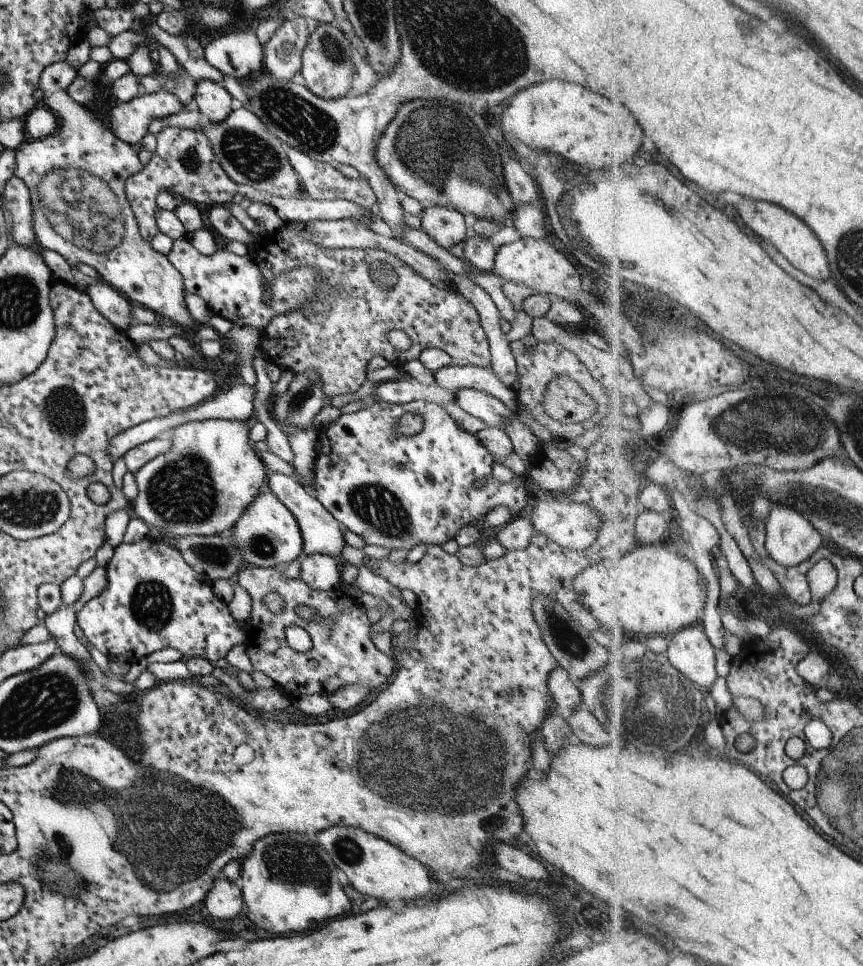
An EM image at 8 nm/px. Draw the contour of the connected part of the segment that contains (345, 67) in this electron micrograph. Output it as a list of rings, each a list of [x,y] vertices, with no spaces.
[[[319,23],[308,36],[300,54],[299,74],[305,81],[304,86],[322,99],[343,96],[350,87],[351,76],[355,73],[355,67],[350,59],[352,47],[338,28],[331,26],[330,23]]]

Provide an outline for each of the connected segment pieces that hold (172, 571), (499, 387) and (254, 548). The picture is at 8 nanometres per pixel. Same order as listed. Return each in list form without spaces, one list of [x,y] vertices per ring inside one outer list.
[[[145,536],[139,542],[121,541],[114,546],[104,569],[106,585],[101,594],[84,602],[75,615],[82,636],[103,656],[119,658],[131,664],[152,652],[171,647],[178,650],[183,659],[201,657],[212,663],[224,658],[232,646],[241,644],[244,639],[241,624],[231,618],[228,605],[212,593],[211,580],[185,563],[167,539],[158,541]]]
[[[447,365],[432,373],[434,382],[445,391],[460,388],[480,390],[500,400],[512,413],[517,412],[516,394],[506,387],[489,367]]]
[[[261,489],[255,498],[251,499],[229,532],[232,541],[236,542],[244,566],[282,568],[302,556],[302,540],[295,518],[268,489]]]

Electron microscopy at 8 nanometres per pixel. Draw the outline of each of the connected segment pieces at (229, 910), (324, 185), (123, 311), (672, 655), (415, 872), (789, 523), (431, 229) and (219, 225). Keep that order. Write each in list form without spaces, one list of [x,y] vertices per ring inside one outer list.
[[[218,877],[211,881],[211,888],[202,900],[206,914],[215,916],[219,920],[233,918],[243,906],[242,894],[237,882],[227,881]]]
[[[293,146],[285,147],[284,153],[300,180],[301,194],[312,199],[345,199],[366,207],[376,201],[366,178],[348,179],[335,165],[310,159]]]
[[[98,279],[93,286],[88,286],[87,296],[98,310],[98,313],[106,318],[118,329],[126,330],[132,324],[131,305],[127,298],[118,293],[113,287]]]
[[[701,623],[681,629],[670,636],[668,658],[695,685],[707,690],[717,678],[715,645]]]
[[[337,825],[321,830],[317,842],[325,848],[331,862],[345,873],[350,886],[365,896],[377,900],[415,900],[429,894],[429,869],[374,834]]]
[[[772,504],[769,518],[764,521],[764,524],[765,548],[767,548],[769,556],[775,563],[784,568],[799,566],[822,548],[823,536],[821,536],[821,533],[809,522],[804,514],[794,508]]]
[[[439,205],[422,208],[420,228],[441,248],[449,251],[449,246],[465,240],[465,226],[460,212]]]
[[[214,205],[207,212],[207,220],[209,220],[211,230],[215,230],[225,240],[235,240],[235,242],[242,242],[246,246],[249,243],[255,243],[253,234],[248,232],[240,222],[237,222],[228,205]]]

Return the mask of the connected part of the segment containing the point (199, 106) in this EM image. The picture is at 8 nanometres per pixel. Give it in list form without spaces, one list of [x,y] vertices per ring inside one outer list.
[[[207,79],[195,82],[192,106],[211,123],[218,123],[227,118],[231,112],[230,102],[230,94],[219,83]]]

